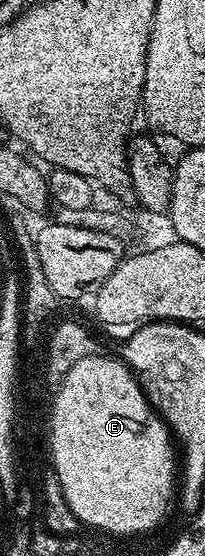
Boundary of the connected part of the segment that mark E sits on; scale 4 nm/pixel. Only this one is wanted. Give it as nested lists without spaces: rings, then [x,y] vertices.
[[[101,354],[92,355],[90,358],[80,360],[80,364],[72,364],[70,371],[62,375],[62,382],[48,411],[50,457],[53,459],[58,483],[62,486],[64,500],[83,527],[93,528],[95,531],[105,532],[111,536],[142,534],[145,530],[152,529],[165,516],[166,509],[172,506],[172,499],[176,494],[176,446],[166,423],[154,413],[154,407],[150,405],[145,390],[139,386],[138,379],[134,377],[130,367],[117,357],[114,357],[115,359],[108,357]]]

